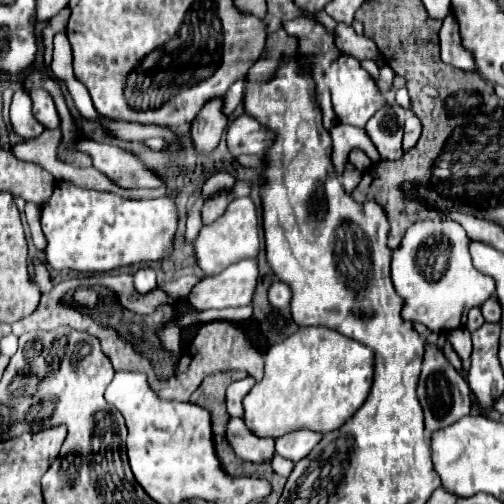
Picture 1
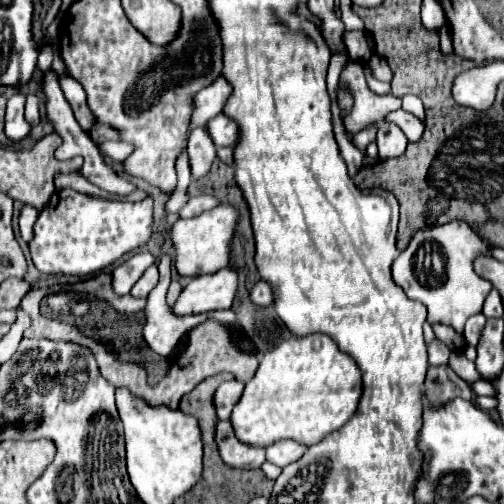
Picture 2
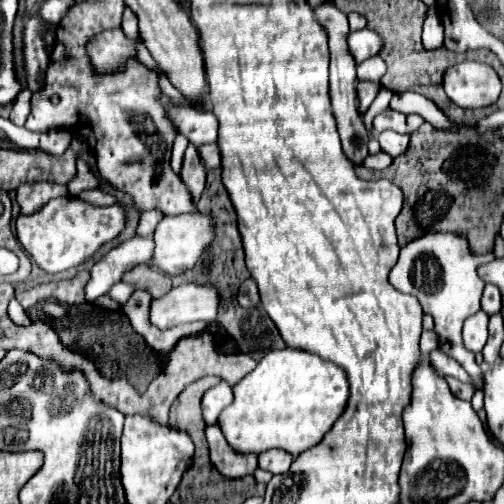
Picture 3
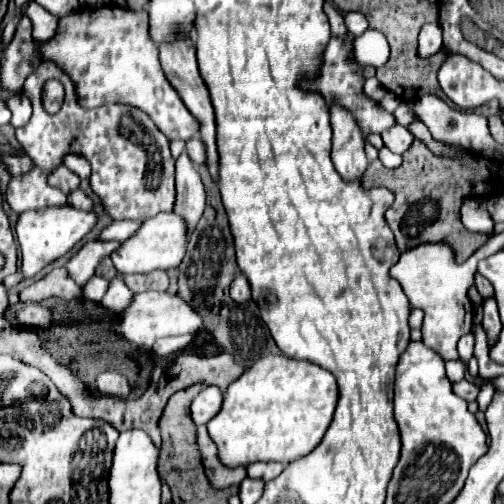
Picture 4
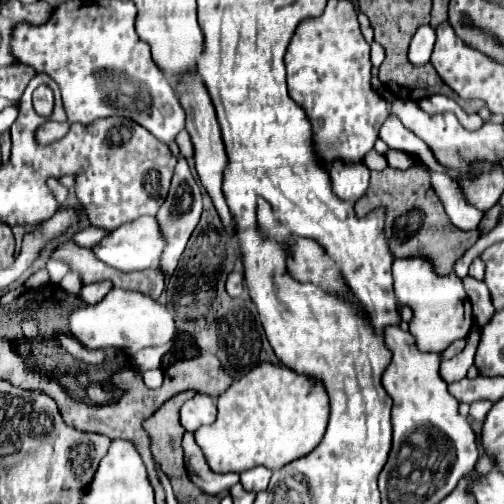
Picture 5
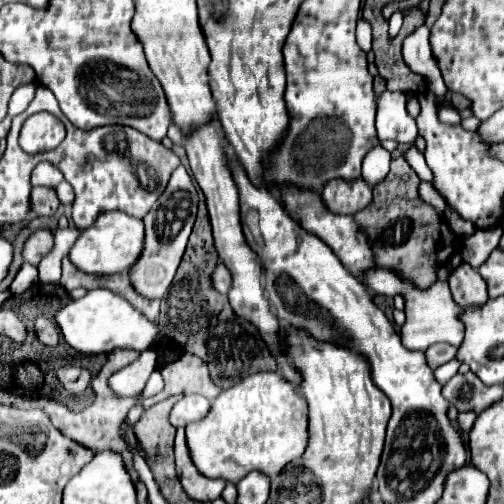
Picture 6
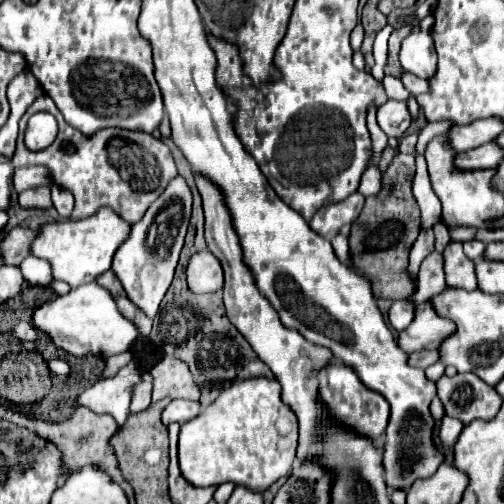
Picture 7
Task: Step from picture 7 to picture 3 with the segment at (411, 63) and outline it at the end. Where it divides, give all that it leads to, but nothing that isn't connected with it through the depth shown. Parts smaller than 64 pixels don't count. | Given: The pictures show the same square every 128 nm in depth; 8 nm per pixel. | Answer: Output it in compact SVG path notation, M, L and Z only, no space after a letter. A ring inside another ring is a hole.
M430 8L426 20L424 20L424 32L422 32L422 44L426 50L436 50L442 46L442 28L440 28L440 16L436 16L436 10Z

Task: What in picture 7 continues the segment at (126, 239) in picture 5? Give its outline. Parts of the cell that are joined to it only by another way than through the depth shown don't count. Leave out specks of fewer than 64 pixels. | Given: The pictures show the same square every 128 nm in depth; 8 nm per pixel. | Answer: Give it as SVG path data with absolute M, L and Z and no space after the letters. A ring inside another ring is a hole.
M100 208L90 218L84 220L60 220L42 224L36 230L34 240L30 242L30 254L36 258L44 258L50 262L52 278L70 284L72 288L94 282L98 274L106 272L112 264L112 256L116 248L124 242L130 232L130 224L126 224L114 210Z

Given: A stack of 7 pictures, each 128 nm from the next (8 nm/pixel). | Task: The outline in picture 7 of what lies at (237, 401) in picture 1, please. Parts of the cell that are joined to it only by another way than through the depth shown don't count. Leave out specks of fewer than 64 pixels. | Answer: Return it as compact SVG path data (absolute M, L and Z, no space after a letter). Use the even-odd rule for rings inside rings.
M172 400L164 412L162 412L162 424L168 426L172 422L186 422L188 418L194 418L200 412L200 404L198 402L190 402L190 400Z

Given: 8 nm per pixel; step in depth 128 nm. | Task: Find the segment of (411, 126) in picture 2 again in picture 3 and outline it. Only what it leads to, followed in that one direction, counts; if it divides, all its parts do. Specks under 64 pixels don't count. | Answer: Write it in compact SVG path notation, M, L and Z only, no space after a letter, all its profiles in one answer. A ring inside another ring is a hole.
M386 110L374 118L374 132L382 130L394 130L400 134L406 134L406 116L396 110Z

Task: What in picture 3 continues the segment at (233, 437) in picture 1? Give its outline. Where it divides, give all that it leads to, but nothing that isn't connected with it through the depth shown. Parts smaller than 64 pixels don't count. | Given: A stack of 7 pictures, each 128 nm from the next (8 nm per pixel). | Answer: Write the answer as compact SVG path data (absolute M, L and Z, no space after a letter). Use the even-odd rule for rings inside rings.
M206 426L206 440L210 446L210 462L216 466L216 470L226 478L242 478L246 474L252 474L256 470L258 456L238 456L228 448L228 442L224 440L220 428Z

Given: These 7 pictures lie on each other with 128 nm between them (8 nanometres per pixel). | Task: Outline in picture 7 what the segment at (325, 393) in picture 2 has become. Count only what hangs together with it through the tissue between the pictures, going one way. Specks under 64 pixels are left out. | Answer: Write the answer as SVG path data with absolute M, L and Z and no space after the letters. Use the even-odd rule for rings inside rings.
M248 378L224 390L204 412L180 428L178 462L192 486L234 482L254 492L268 490L284 478L296 456L298 424L294 412L280 400L280 384L268 378Z

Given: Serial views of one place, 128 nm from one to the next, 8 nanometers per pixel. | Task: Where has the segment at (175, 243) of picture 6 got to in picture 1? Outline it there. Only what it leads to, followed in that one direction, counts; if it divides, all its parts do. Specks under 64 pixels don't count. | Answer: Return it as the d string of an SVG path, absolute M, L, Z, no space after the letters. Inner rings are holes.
M216 98L202 108L200 116L196 116L192 124L192 140L194 140L196 154L208 156L216 150L224 134L224 128L228 124L228 118L220 112L220 108L222 108L222 100Z

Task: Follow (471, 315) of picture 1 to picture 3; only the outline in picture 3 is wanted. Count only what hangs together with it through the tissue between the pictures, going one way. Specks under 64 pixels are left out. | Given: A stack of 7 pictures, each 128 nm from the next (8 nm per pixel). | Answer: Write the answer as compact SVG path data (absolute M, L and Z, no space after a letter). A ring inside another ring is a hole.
M484 310L476 312L474 316L470 316L464 322L462 338L464 338L466 350L470 350L470 352L482 352L482 348L486 344L486 338L488 338L488 314Z

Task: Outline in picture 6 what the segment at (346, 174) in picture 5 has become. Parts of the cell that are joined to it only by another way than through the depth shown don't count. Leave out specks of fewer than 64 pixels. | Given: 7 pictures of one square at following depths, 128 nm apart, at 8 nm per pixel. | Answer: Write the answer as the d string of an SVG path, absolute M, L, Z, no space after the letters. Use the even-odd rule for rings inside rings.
M362 178L358 180L330 180L322 192L324 208L334 214L354 216L362 208L372 202L372 188L364 184Z

